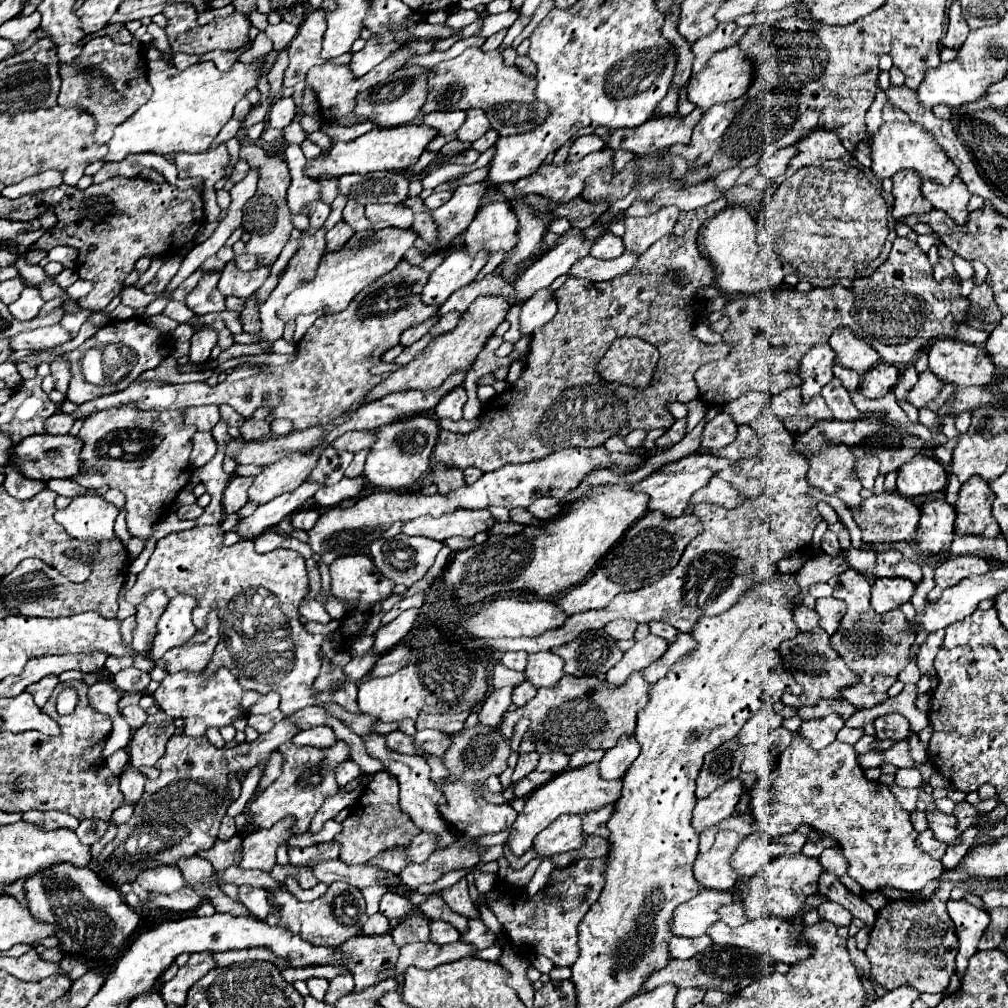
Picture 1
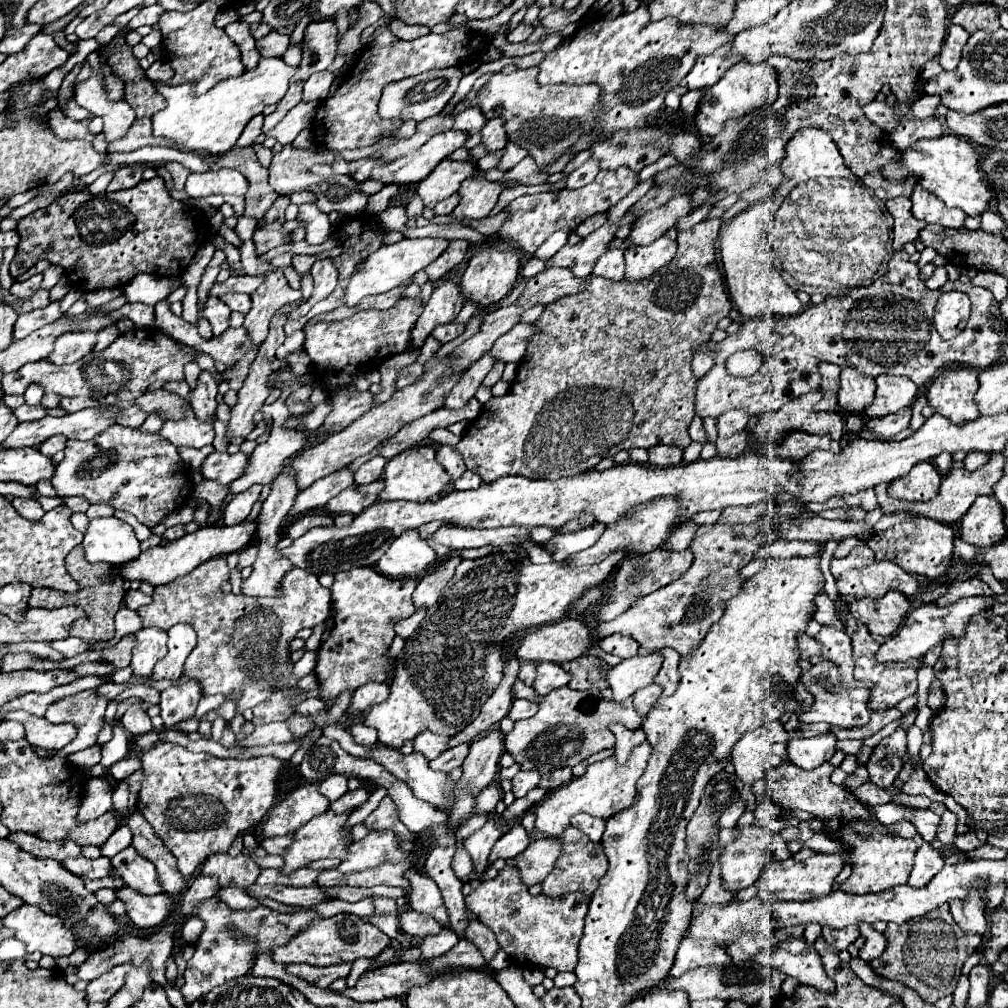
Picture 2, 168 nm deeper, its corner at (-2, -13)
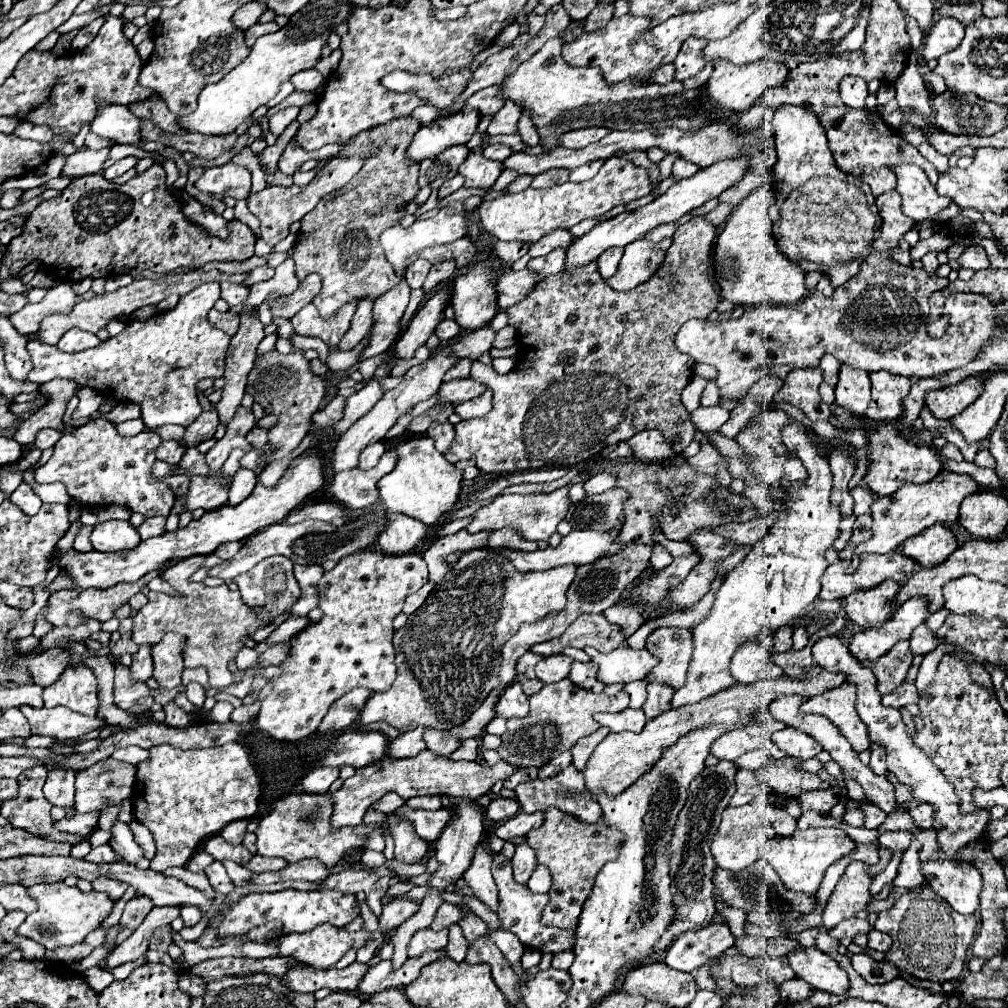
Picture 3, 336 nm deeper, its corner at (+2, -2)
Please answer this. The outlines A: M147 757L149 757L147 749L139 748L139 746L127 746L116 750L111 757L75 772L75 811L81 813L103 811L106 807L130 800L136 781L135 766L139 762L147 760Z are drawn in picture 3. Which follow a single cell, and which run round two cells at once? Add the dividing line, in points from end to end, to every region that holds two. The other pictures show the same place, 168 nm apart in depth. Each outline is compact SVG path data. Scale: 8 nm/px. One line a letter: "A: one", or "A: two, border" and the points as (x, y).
A: two, border (110, 757), (124, 761), (134, 767)

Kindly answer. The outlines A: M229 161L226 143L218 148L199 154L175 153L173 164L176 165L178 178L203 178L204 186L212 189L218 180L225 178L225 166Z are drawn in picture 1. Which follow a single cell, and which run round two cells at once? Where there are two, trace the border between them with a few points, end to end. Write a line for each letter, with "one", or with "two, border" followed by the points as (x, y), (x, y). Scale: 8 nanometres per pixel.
A: one

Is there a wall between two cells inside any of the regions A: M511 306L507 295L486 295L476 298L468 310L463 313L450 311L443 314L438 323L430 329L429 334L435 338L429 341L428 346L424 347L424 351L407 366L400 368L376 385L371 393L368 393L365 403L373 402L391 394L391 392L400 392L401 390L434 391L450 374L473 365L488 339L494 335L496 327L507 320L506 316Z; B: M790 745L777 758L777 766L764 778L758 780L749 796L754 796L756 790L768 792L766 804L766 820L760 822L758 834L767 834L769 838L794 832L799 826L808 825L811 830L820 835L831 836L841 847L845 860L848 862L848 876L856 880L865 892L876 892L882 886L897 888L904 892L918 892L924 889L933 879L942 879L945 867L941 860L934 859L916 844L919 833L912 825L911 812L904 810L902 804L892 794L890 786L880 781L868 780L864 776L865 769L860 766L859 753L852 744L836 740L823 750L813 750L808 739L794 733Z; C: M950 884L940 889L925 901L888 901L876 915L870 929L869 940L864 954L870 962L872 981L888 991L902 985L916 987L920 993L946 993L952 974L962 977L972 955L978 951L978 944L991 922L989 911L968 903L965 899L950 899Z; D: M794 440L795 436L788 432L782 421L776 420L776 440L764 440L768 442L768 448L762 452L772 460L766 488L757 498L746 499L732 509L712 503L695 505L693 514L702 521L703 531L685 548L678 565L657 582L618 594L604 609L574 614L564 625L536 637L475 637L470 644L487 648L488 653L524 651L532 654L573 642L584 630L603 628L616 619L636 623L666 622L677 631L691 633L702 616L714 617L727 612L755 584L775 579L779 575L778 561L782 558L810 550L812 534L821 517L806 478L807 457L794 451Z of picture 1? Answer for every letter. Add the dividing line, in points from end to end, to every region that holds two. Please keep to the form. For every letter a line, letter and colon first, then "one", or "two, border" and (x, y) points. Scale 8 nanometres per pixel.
A: two, border (463, 313), (457, 324), (450, 331), (434, 336)
B: one
C: two, border (949, 898), (946, 902), (946, 911), (957, 938), (957, 950), (954, 958), (955, 972)
D: one

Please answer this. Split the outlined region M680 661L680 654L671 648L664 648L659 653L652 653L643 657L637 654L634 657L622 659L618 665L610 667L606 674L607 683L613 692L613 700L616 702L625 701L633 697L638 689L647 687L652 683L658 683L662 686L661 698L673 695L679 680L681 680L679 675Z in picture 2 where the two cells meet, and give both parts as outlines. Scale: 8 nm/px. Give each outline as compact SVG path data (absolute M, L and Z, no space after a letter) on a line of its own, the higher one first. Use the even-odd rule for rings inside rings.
M664 648L659 651L664 660L658 675L655 677L655 683L662 686L661 698L671 696L678 687L681 676L679 675L679 664L681 656L675 649Z
M659 653L643 657L637 654L622 659L618 665L610 667L606 679L613 692L613 700L625 701L633 697L638 689L655 683L655 677L660 672L663 660L663 655Z

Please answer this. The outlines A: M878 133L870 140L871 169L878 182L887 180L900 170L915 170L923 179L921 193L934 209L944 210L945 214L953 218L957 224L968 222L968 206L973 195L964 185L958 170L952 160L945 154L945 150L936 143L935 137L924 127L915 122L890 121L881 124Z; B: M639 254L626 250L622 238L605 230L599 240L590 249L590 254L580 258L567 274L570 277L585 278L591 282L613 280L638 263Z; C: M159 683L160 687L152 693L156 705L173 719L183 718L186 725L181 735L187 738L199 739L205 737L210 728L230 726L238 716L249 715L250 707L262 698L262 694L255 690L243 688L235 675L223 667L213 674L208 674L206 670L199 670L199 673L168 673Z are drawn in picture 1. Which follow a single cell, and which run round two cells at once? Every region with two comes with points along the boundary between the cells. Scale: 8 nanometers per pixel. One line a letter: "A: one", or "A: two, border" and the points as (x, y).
A: two, border (956, 175), (946, 184), (940, 184), (932, 179), (923, 180)
B: two, border (626, 250), (610, 259), (596, 258), (588, 255)
C: one

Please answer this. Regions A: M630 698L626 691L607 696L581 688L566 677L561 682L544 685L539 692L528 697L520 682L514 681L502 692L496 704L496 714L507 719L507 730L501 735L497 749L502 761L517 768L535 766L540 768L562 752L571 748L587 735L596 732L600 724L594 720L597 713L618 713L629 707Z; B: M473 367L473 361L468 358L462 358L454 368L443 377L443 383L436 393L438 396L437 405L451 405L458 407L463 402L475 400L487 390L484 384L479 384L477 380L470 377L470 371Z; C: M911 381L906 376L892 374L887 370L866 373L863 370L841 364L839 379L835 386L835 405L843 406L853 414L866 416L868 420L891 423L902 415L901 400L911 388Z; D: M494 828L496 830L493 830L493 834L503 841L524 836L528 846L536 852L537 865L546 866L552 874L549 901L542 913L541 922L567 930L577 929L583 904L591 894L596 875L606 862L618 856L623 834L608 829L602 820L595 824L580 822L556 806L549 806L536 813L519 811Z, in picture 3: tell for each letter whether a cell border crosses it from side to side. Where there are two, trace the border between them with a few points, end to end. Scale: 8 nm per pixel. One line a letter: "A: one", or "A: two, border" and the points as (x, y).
A: two, border (529, 697), (527, 713), (521, 717), (513, 716), (507, 719)
B: two, border (471, 377), (457, 379), (443, 382)
C: two, border (869, 373), (870, 400), (863, 415)
D: two, border (543, 811), (542, 822), (525, 837)

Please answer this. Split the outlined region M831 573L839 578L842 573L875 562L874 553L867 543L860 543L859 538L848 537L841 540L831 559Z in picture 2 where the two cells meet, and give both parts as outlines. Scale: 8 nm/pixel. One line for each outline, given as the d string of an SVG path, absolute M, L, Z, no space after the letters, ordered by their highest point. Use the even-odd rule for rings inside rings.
M853 537L844 538L844 540L841 540L838 543L833 553L833 558L840 559L846 557L846 555L849 555L850 551L852 551L852 548L859 546L859 544L860 544L859 538Z
M860 543L852 548L849 555L840 559L831 559L831 573L834 578L839 578L842 573L859 567L868 566L875 562L874 553L867 543Z

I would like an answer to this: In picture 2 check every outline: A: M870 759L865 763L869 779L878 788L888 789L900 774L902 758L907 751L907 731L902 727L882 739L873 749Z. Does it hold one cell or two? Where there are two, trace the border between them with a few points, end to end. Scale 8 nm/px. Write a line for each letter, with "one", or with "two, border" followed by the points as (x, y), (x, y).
A: one

